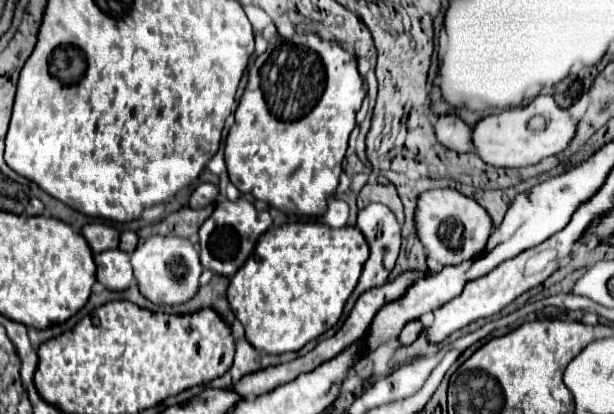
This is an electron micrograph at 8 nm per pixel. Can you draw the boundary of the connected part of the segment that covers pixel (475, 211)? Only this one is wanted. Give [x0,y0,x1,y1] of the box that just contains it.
[416,190,492,264]

